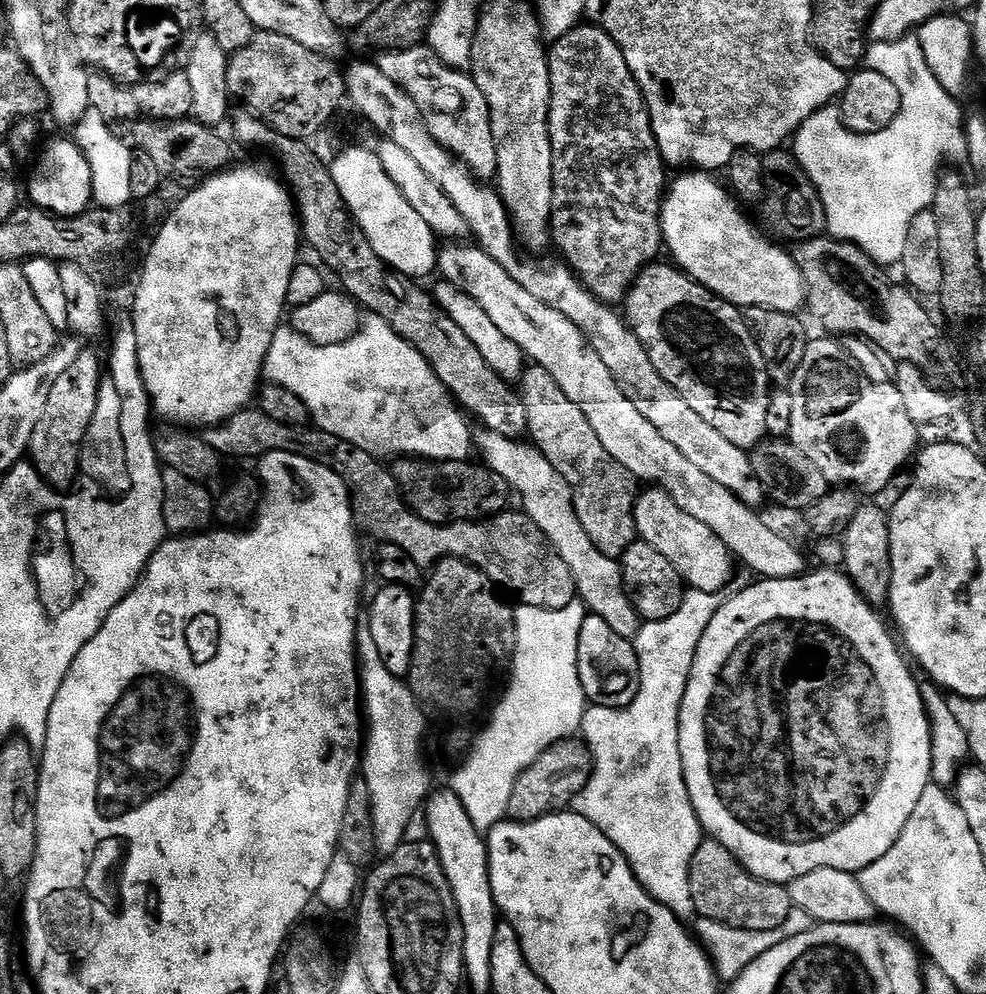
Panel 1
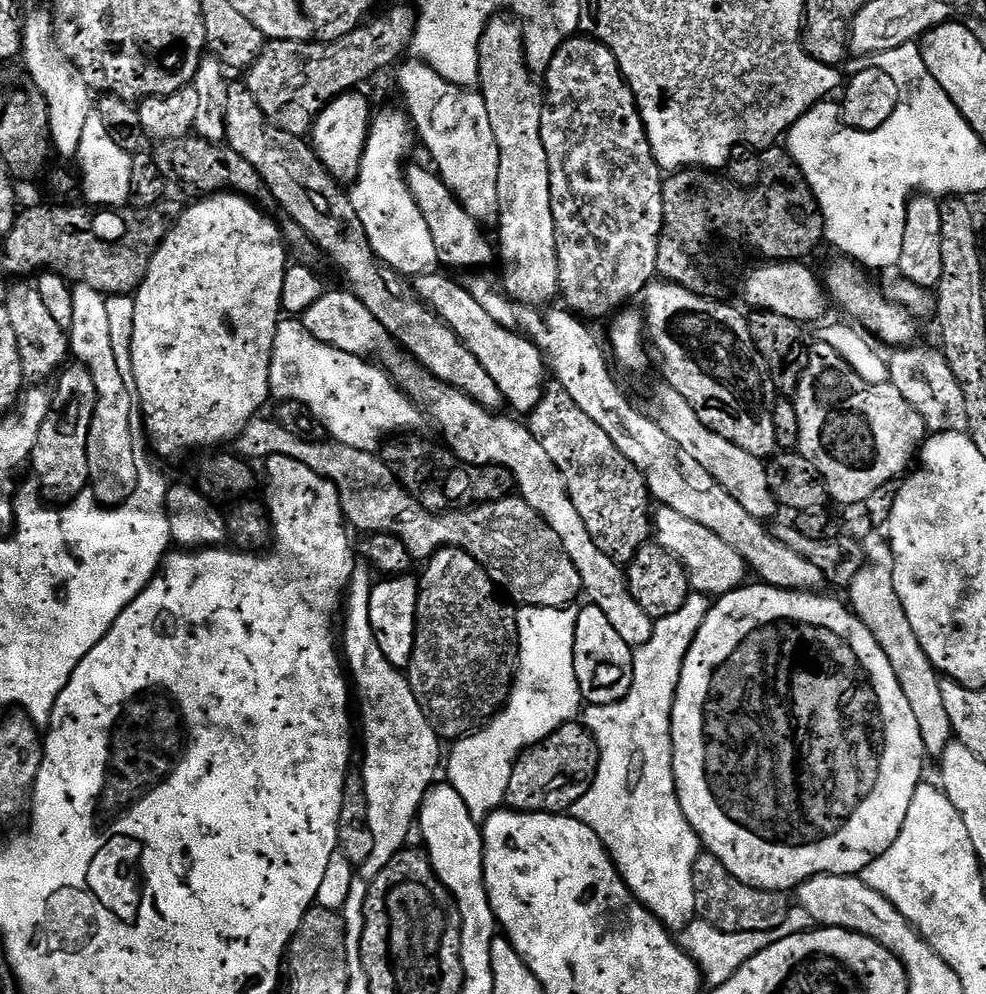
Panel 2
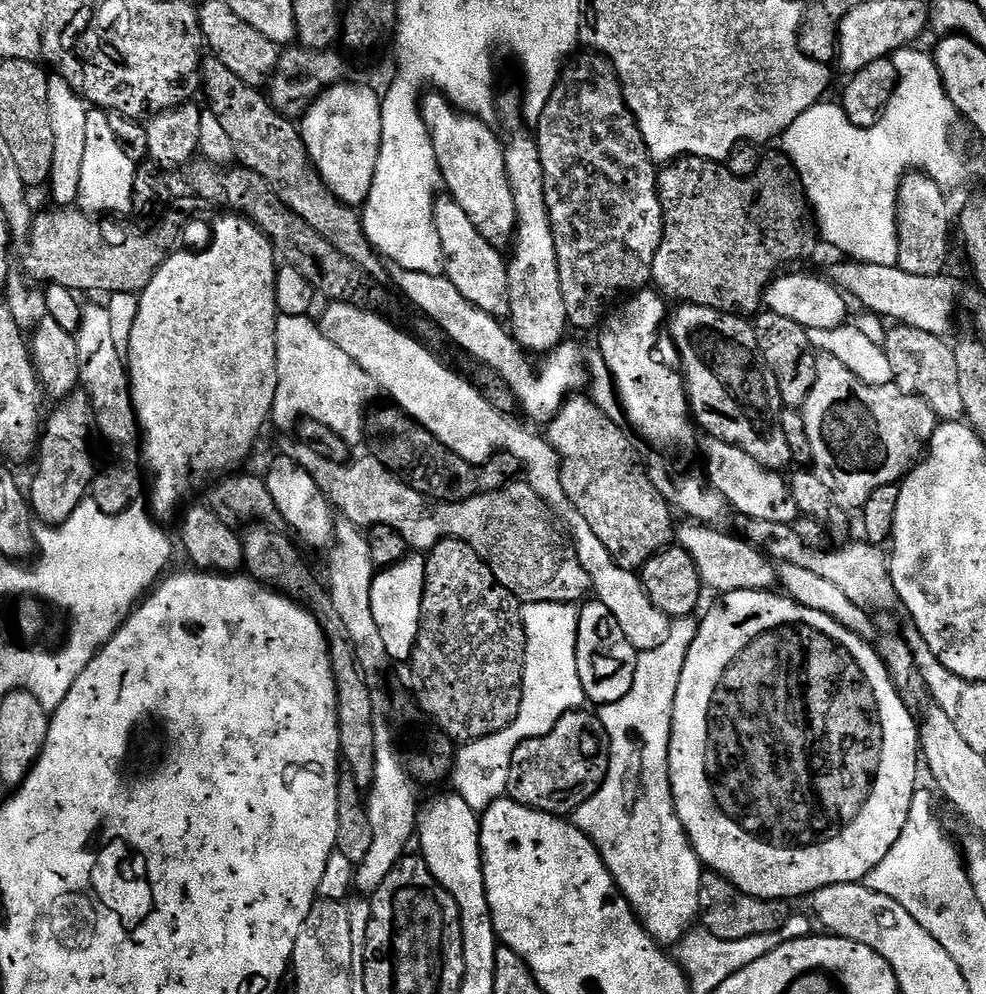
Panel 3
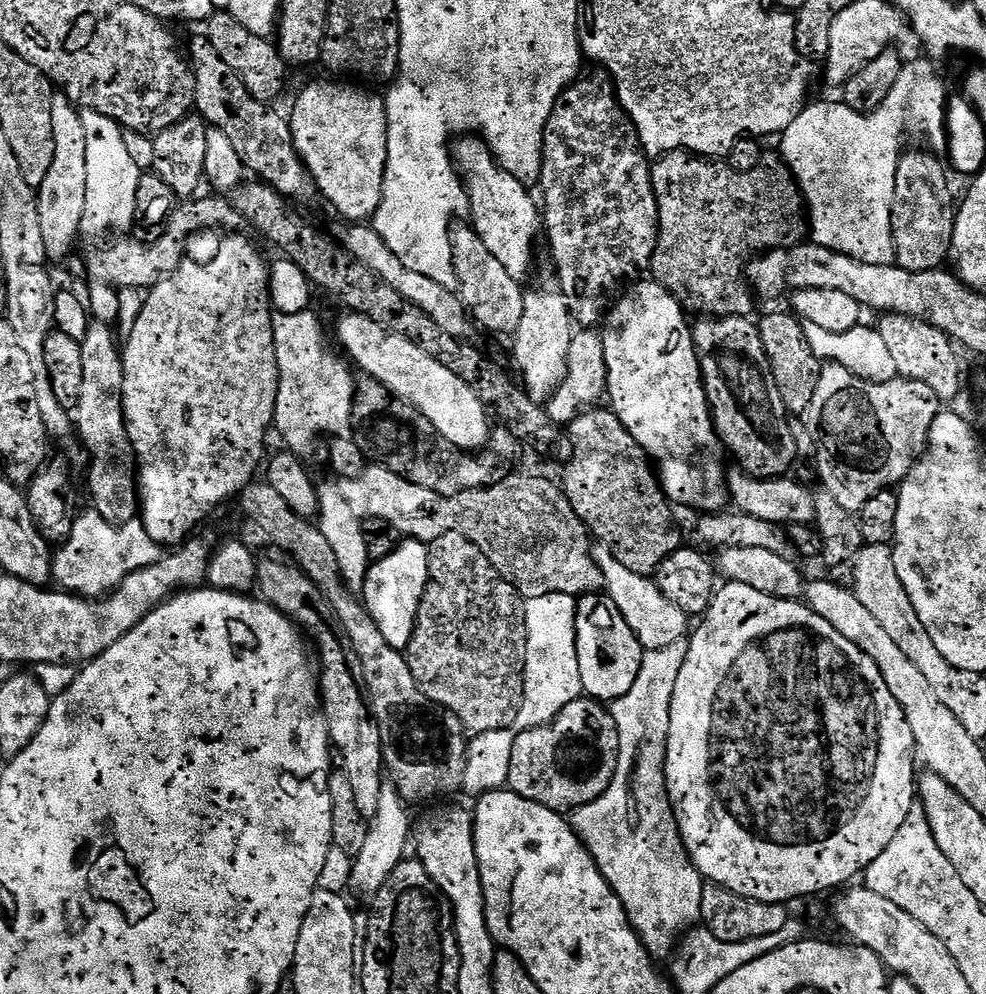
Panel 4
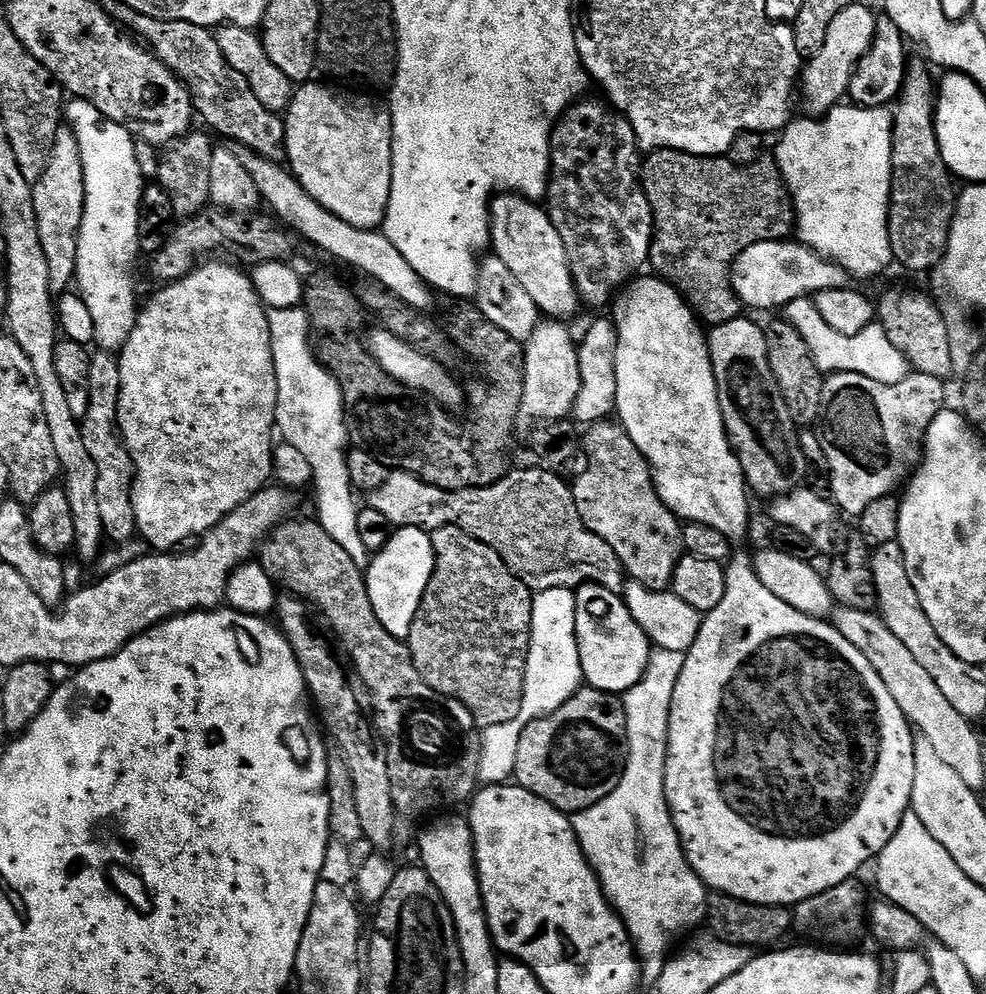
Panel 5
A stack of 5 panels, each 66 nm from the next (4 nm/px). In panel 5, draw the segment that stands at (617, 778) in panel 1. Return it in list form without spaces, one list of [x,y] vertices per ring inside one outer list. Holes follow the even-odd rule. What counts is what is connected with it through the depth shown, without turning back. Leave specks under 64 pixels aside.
[[[656,650],[649,655],[644,677],[622,696],[628,746],[624,758],[624,773],[620,776],[618,786],[614,786],[614,790],[606,794],[602,802],[571,817],[576,841],[580,844],[589,867],[596,873],[604,897],[626,926],[643,971],[647,975],[649,972],[649,977],[652,978],[662,974],[666,957],[669,955],[668,947],[683,932],[691,933],[696,930],[691,928],[696,928],[699,924],[701,927],[708,910],[710,895],[709,889],[704,887],[696,872],[688,865],[688,859],[684,857],[664,789],[670,706],[674,698],[674,686],[678,686],[678,678],[682,674],[684,657],[685,653],[674,650]]]

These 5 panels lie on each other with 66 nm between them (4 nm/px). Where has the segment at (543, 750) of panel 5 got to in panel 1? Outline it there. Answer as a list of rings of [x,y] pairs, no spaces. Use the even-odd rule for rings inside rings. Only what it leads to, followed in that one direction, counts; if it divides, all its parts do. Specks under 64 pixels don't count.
[[[580,738],[560,740],[546,750],[514,782],[514,794],[510,794],[507,819],[512,822],[537,820],[553,812],[563,812],[571,805],[572,799],[586,786],[592,776],[592,754]]]

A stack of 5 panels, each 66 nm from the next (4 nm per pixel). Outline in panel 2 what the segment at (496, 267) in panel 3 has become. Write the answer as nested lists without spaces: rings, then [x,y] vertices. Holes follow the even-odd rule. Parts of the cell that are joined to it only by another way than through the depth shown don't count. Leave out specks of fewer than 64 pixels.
[[[409,163],[406,168],[406,179],[408,182],[408,189],[411,190],[412,196],[415,198],[415,200],[418,202],[418,208],[422,210],[422,218],[426,218],[426,226],[430,226],[430,238],[434,238],[434,246],[438,250],[438,258],[440,259],[441,265],[445,269],[448,268],[480,268],[476,270],[484,270],[484,267],[487,266],[488,263],[491,262],[491,260],[494,260],[494,244],[492,241],[492,244],[490,241],[487,240],[486,237],[484,237],[484,232],[482,229],[481,221],[475,220],[474,217],[472,217],[467,210],[465,210],[464,207],[460,205],[460,199],[458,199],[453,192],[451,192],[450,189],[442,182],[442,178],[435,172],[431,167],[423,168],[420,164],[412,164]]]

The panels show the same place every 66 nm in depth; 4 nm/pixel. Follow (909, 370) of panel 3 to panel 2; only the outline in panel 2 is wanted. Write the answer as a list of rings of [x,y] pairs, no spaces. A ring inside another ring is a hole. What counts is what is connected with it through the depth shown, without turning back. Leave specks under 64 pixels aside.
[[[900,346],[893,356],[887,357],[890,383],[896,387],[898,394],[910,402],[922,414],[925,429],[929,433],[967,432],[966,398],[962,398],[962,386],[954,378],[954,370],[946,362],[939,347],[916,348],[917,346]]]

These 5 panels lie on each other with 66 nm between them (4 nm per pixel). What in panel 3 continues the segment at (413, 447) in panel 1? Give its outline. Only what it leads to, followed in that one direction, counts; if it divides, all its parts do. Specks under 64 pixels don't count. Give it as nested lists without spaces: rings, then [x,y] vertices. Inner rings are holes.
[[[311,315],[306,316],[280,316],[276,322],[276,345],[278,346],[278,390],[274,398],[274,406],[272,407],[271,423],[277,424],[280,428],[297,427],[297,421],[301,418],[313,419],[317,422],[322,422],[325,426],[330,426],[335,434],[340,435],[348,445],[356,446],[360,440],[363,441],[366,436],[366,411],[364,407],[372,400],[372,395],[377,395],[378,389],[373,384],[372,379],[366,374],[366,370],[362,370],[362,366],[358,366],[358,362],[354,362],[354,358],[350,358],[350,354],[338,350],[338,346],[334,342],[330,342],[330,338],[326,338],[326,334],[322,334],[319,323]]]

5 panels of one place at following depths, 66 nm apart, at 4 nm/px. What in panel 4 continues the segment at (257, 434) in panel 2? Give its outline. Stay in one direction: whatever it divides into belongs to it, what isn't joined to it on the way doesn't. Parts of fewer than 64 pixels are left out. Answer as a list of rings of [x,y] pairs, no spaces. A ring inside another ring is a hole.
[[[368,466],[358,478],[340,480],[338,491],[362,522],[382,518],[398,529],[401,537],[431,542],[442,534],[462,534],[490,558],[494,570],[511,582],[525,601],[555,592],[577,598],[599,593],[604,588],[604,575],[596,565],[593,541],[574,514],[563,487],[544,476],[520,475],[510,475],[489,488],[443,496],[414,486],[389,468]]]

